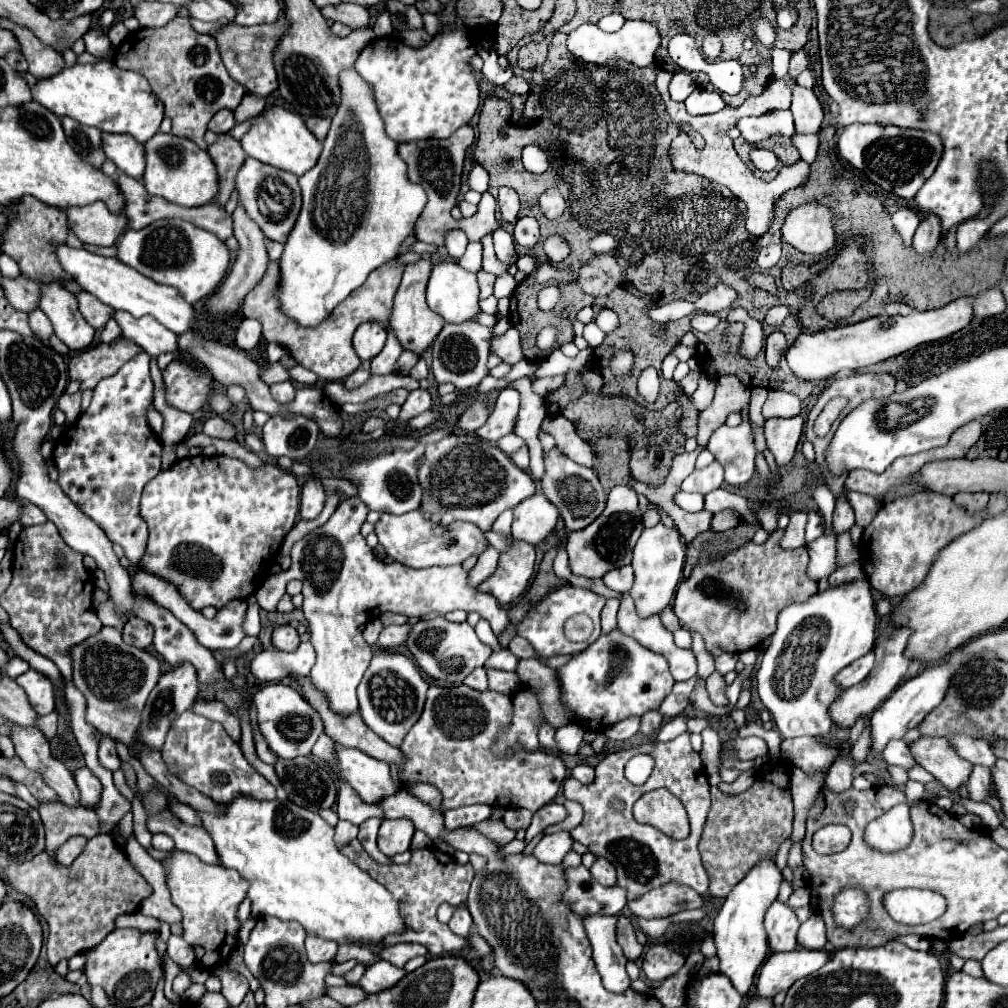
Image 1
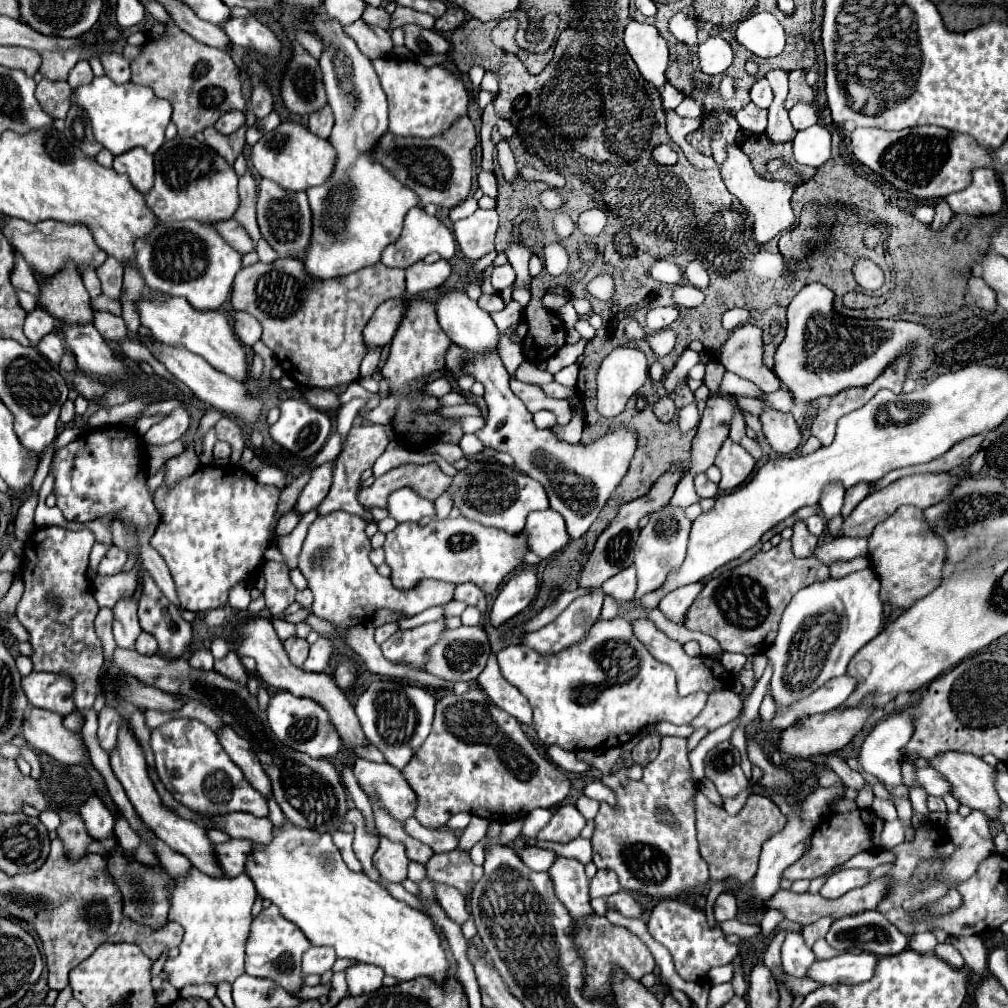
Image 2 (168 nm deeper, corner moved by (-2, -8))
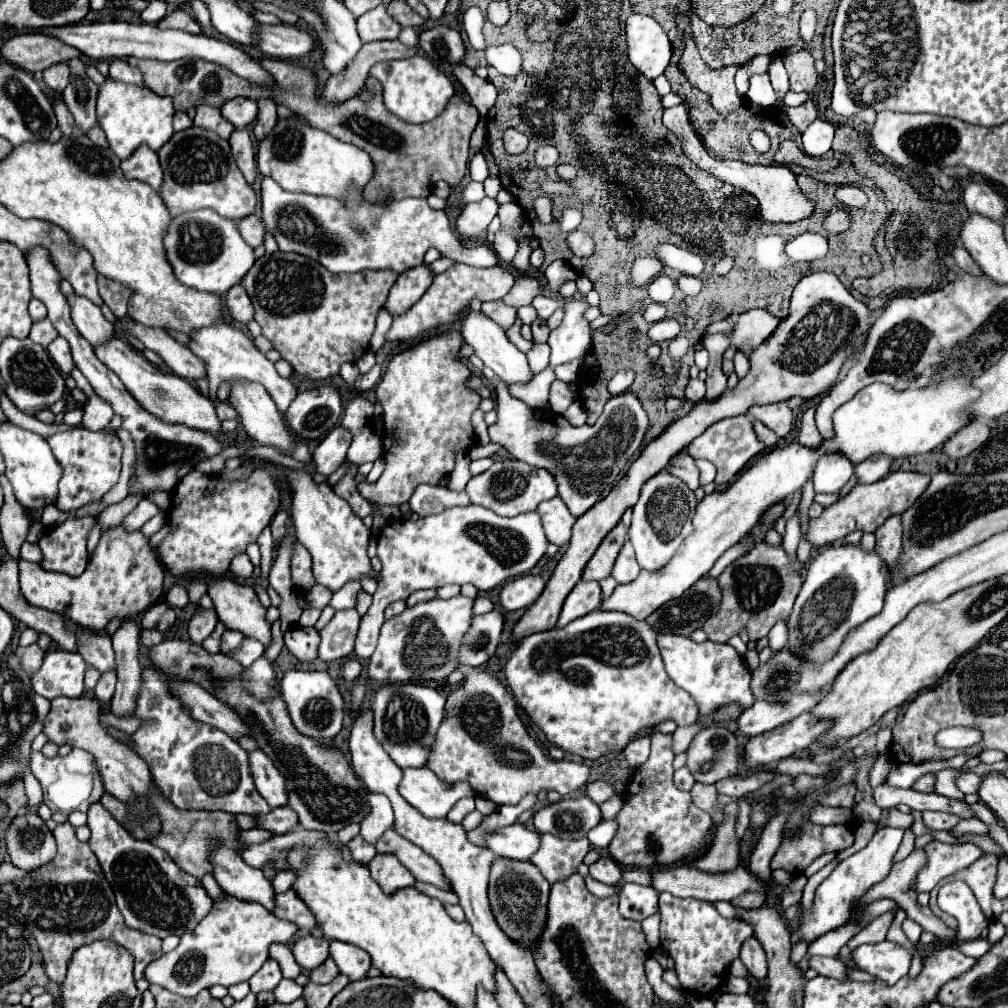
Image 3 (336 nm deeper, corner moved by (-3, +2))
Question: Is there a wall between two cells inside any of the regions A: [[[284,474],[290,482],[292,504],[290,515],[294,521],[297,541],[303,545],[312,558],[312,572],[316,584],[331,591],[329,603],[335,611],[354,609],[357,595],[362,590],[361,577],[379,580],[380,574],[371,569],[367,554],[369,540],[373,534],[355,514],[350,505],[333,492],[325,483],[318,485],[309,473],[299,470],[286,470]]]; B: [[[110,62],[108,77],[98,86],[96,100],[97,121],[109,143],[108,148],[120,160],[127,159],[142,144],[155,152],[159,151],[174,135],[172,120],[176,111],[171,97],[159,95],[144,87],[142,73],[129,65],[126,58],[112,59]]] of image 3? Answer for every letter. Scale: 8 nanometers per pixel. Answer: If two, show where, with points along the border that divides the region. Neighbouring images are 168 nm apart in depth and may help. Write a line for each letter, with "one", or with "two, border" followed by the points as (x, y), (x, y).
A: two, border (359, 581), (349, 580), (332, 594)
B: two, border (108, 76), (126, 82), (143, 86)

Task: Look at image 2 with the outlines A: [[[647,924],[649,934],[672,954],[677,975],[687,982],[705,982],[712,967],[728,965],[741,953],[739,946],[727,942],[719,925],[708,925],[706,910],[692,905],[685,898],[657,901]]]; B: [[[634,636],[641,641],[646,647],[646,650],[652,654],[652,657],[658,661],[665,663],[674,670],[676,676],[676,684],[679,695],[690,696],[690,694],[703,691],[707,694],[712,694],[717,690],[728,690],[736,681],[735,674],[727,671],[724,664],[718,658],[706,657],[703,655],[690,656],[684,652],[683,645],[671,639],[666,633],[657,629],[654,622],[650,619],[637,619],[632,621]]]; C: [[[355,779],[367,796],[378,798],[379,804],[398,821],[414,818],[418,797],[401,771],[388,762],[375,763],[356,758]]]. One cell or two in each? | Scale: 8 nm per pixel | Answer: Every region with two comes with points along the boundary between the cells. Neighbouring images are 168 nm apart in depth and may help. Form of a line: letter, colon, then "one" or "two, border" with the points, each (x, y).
A: one
B: one
C: one

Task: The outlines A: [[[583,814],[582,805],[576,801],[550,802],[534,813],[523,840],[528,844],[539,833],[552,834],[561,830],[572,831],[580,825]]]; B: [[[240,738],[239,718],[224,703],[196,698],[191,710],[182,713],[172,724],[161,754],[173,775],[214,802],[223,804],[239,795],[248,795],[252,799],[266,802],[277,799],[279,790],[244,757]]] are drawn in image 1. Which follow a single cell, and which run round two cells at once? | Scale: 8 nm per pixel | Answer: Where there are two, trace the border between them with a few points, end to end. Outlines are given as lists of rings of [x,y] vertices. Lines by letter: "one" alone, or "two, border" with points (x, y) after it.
A: two, border (562, 802), (566, 811), (564, 818), (557, 823), (549, 825), (544, 831)
B: two, border (191, 710), (206, 718), (217, 721), (238, 743)

